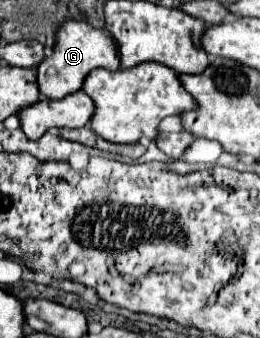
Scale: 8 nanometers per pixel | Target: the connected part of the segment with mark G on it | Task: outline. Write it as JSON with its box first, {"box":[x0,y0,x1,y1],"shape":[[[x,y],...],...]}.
{"box":[37,19,119,99],"shape":[[[67,19],[55,31],[53,55],[45,57],[37,65],[39,93],[45,95],[47,99],[63,99],[65,95],[79,91],[87,73],[97,67],[103,67],[109,71],[119,69],[119,53],[115,49],[115,39],[111,37],[111,33],[107,33],[107,29],[95,29],[85,21]]]}

